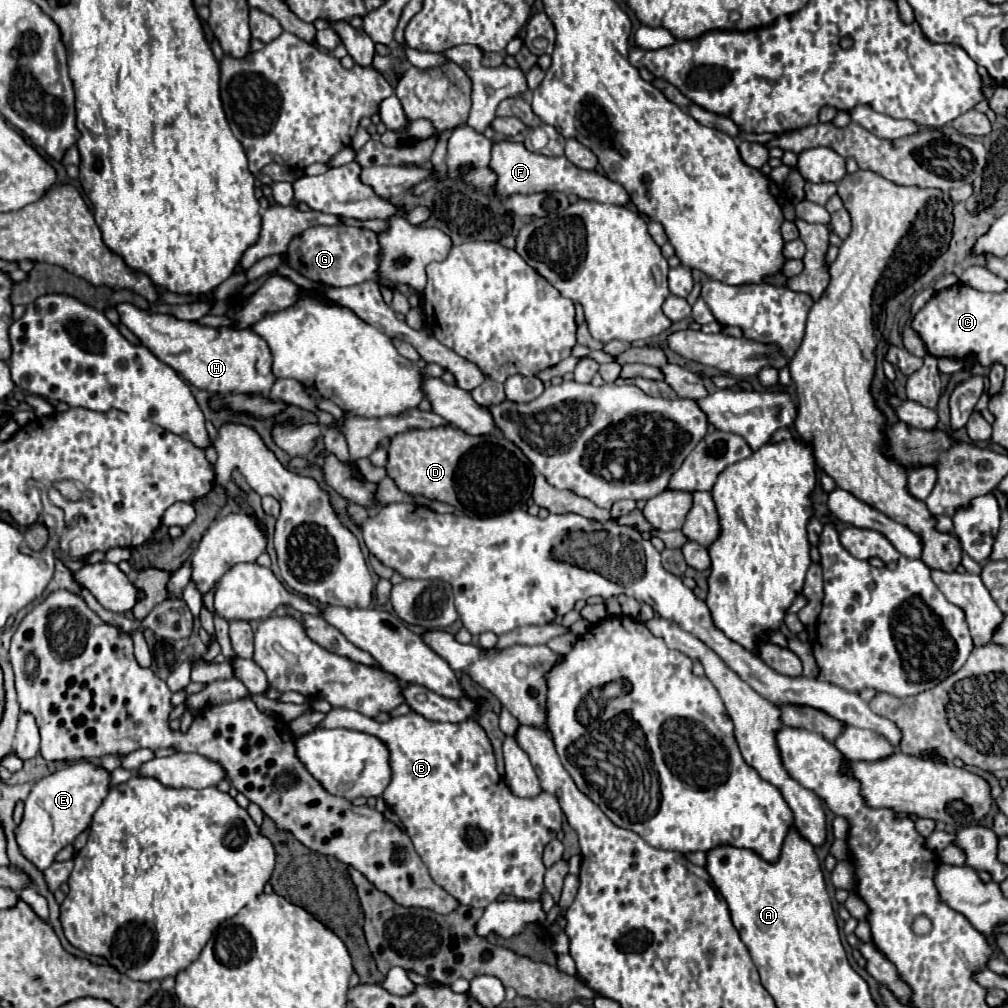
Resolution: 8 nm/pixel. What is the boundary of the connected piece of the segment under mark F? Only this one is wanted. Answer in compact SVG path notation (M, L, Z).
M499 139L493 143L491 151L491 169L497 173L495 195L513 195L513 193L537 193L537 191L561 191L565 195L577 195L579 199L599 201L599 203L615 203L627 205L631 203L629 193L623 185L611 181L609 177L597 171L585 171L575 167L567 157L545 157L539 153L531 153L523 147L523 143L511 143Z

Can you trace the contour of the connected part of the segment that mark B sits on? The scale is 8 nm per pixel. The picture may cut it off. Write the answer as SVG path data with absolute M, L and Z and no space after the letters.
M331 709L321 721L321 727L335 729L347 727L377 735L387 743L393 763L393 783L385 789L385 803L399 821L405 825L407 835L411 837L415 851L431 869L431 879L451 893L461 905L469 907L487 907L497 901L499 895L513 895L523 901L541 899L545 885L543 849L549 841L557 837L563 823L563 811L557 803L557 797L541 791L537 797L517 797L509 791L505 781L495 769L493 747L475 719L461 723L433 723L415 711L389 719L385 723L365 717L351 709Z

